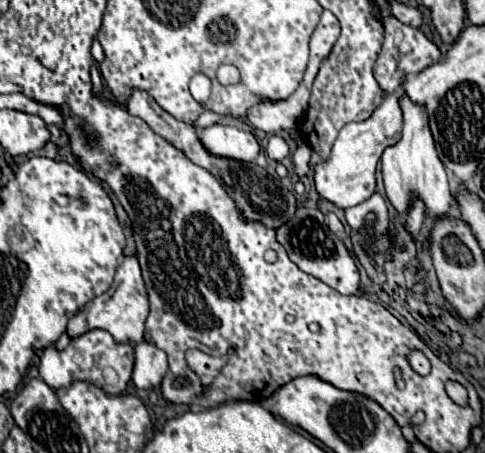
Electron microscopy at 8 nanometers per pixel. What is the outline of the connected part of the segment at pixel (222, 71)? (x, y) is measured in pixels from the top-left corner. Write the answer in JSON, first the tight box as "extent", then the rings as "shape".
{"extent":[218,64,240,84],"shape":[[[222,64],[220,68],[218,68],[218,82],[222,82],[222,84],[226,84],[226,82],[240,82],[240,72],[238,72],[238,68],[236,66],[232,66],[232,64]]]}

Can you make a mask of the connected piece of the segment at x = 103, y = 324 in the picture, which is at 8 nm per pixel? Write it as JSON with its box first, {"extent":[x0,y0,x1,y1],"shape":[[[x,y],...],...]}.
{"extent":[66,256,148,344],"shape":[[[128,256],[118,266],[112,288],[106,294],[88,302],[78,314],[74,314],[68,320],[66,334],[70,338],[78,338],[90,330],[100,328],[100,330],[110,332],[118,344],[130,344],[130,342],[136,344],[136,342],[144,340],[146,316],[148,316],[148,298],[146,298],[146,288],[144,288],[142,276],[140,276],[140,266],[138,266],[138,260],[134,256]]]}

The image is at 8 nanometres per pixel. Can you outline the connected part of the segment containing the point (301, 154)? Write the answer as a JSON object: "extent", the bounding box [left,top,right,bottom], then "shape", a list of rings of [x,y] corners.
{"extent":[292,144,310,176],"shape":[[[306,144],[298,146],[298,150],[292,152],[292,162],[296,166],[298,176],[304,176],[308,172],[308,160],[310,160],[310,148]]]}

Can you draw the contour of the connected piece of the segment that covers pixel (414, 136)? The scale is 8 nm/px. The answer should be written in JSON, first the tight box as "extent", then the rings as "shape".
{"extent":[380,94,454,216],"shape":[[[406,94],[398,100],[400,110],[402,110],[402,136],[396,144],[388,146],[380,158],[380,168],[384,176],[384,186],[386,186],[386,198],[390,204],[404,214],[408,210],[408,200],[410,192],[416,192],[424,204],[426,204],[426,214],[428,216],[444,216],[450,208],[450,202],[454,200],[448,188],[448,176],[446,168],[438,158],[436,144],[428,126],[428,110],[422,104],[412,102]]]}

